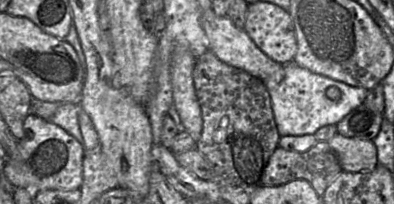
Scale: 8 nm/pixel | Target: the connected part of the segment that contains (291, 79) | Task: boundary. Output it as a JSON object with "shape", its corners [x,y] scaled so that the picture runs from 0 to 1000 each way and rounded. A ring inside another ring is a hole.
{"shape":[[[744,304],[721,319],[721,377],[711,402],[675,397],[688,485],[695,583],[713,667],[761,667],[797,657],[815,623],[855,613],[893,539],[914,520],[934,441],[898,426],[827,373],[792,358]],[[838,426],[858,431],[865,471],[858,495],[830,471]]]}

